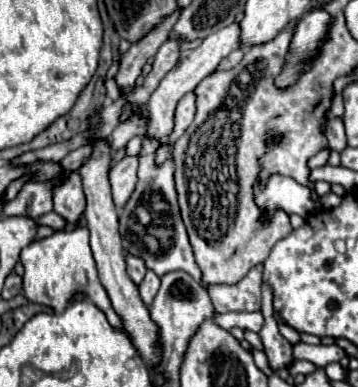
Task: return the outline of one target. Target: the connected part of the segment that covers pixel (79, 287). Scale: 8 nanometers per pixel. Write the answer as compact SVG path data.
M75 227L71 231L55 231L51 237L33 241L31 245L27 245L21 251L21 263L25 267L23 291L29 301L53 307L57 313L61 313L67 307L73 293L83 291L107 315L109 323L115 329L123 329L119 317L111 309L111 301L105 295L103 285L99 283L99 273L97 273L95 259L93 259L91 247L89 247L89 229L87 227Z

